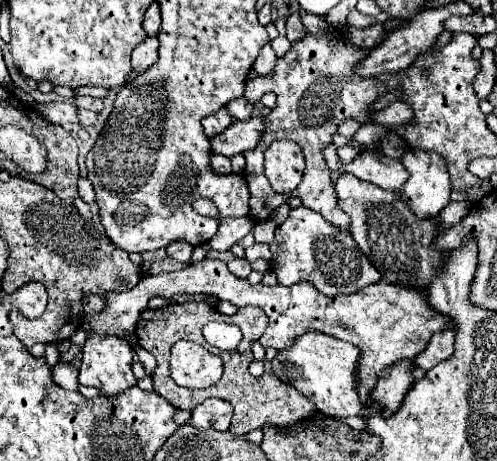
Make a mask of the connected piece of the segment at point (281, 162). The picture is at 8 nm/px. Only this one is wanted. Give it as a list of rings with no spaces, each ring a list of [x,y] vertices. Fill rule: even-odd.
[[[277,140],[265,150],[265,174],[275,192],[289,194],[301,182],[305,158],[297,142]]]

